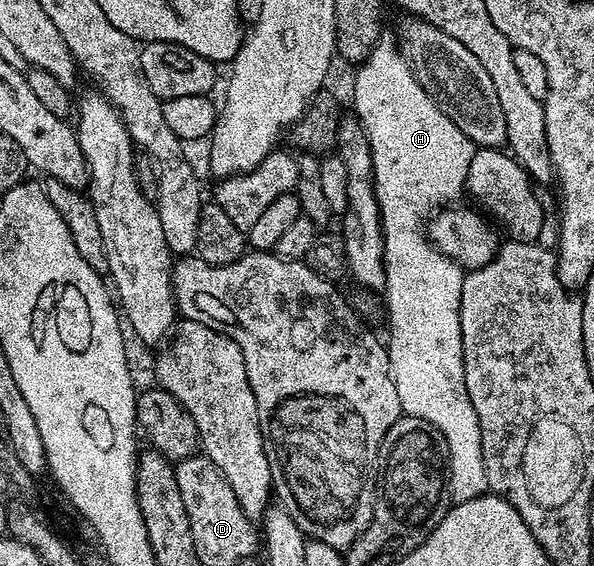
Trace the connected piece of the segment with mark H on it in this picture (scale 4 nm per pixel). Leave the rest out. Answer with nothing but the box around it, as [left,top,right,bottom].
[352,37,487,503]

